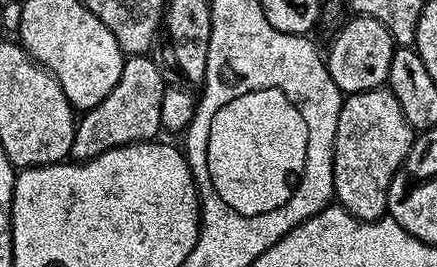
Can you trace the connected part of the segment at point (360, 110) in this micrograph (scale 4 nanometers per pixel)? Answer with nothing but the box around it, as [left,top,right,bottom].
[333,86,415,220]

